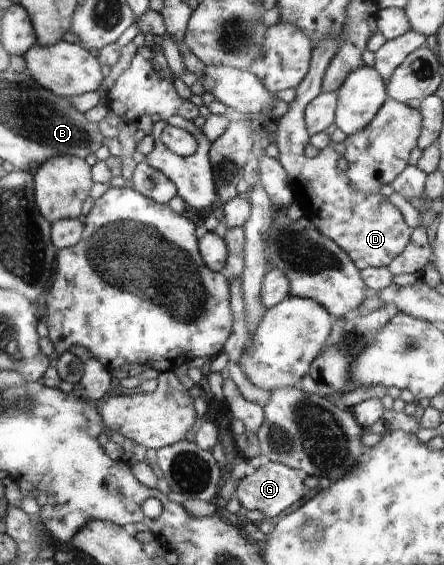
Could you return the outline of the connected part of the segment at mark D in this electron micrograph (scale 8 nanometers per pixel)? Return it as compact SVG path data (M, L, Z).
M338 36L330 38L330 40L322 40L318 44L318 48L314 49L310 72L307 73L302 84L295 87L297 94L294 102L290 102L287 112L276 120L275 142L278 144L278 150L280 150L280 156L277 159L281 162L284 170L286 170L286 174L288 174L288 180L290 180L293 192L293 202L296 202L302 208L303 216L311 220L320 234L328 236L346 254L349 254L352 262L359 267L359 270L372 267L387 267L407 248L413 233L413 229L406 224L398 207L392 204L388 197L382 195L382 193L364 194L364 192L356 190L356 187L352 186L351 179L348 178L346 171L338 169L336 162L343 155L338 154L332 146L320 150L320 153L314 158L308 158L304 155L304 148L310 141L306 125L306 108L323 91L324 73L327 72L327 66L338 50L338 44L340 44Z

